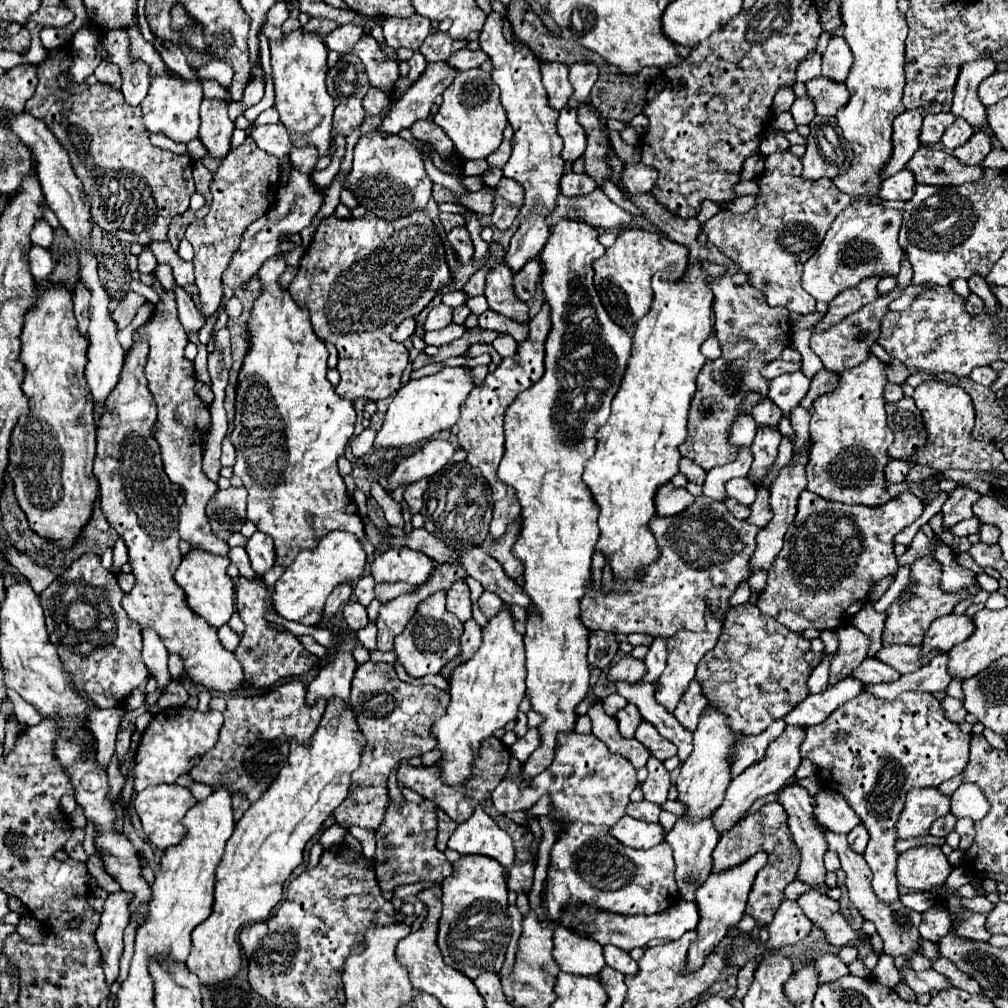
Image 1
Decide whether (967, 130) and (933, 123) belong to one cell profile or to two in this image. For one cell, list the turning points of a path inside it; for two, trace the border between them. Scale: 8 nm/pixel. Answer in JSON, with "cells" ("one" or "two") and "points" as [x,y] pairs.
{"cells":"two","points":[[941,142],[944,132],[954,123],[955,117]]}

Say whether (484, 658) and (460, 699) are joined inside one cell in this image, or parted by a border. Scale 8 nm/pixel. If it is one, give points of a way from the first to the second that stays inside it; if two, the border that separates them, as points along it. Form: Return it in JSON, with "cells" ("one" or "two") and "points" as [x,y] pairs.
{"cells":"one","points":[[475,695]]}

